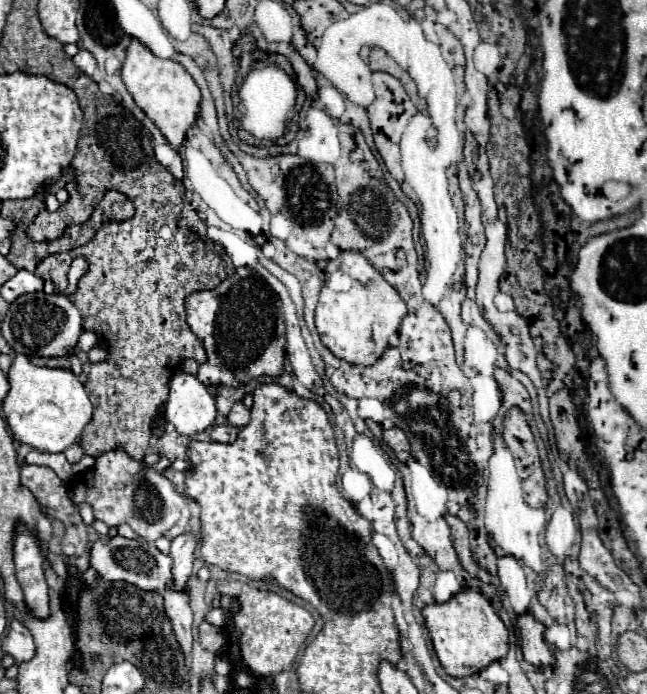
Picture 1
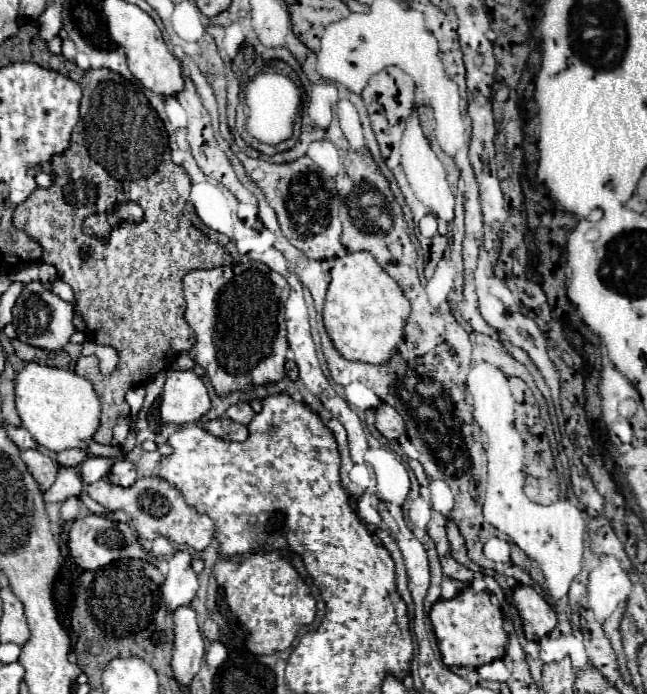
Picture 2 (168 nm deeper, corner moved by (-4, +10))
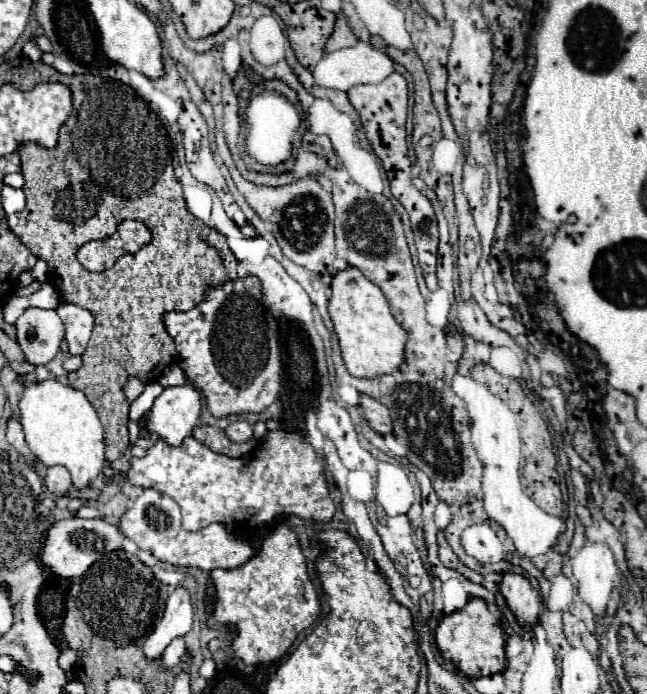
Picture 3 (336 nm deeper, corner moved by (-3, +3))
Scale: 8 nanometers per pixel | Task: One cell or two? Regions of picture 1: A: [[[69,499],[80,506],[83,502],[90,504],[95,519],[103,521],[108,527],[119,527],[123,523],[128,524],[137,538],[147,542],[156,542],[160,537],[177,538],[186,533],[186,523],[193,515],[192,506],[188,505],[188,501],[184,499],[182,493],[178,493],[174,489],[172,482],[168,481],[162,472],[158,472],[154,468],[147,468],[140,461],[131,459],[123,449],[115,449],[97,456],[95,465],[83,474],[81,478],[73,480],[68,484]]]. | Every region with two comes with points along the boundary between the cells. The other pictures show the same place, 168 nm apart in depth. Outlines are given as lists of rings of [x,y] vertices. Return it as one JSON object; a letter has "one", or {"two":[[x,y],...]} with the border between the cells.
{"A":"one"}

